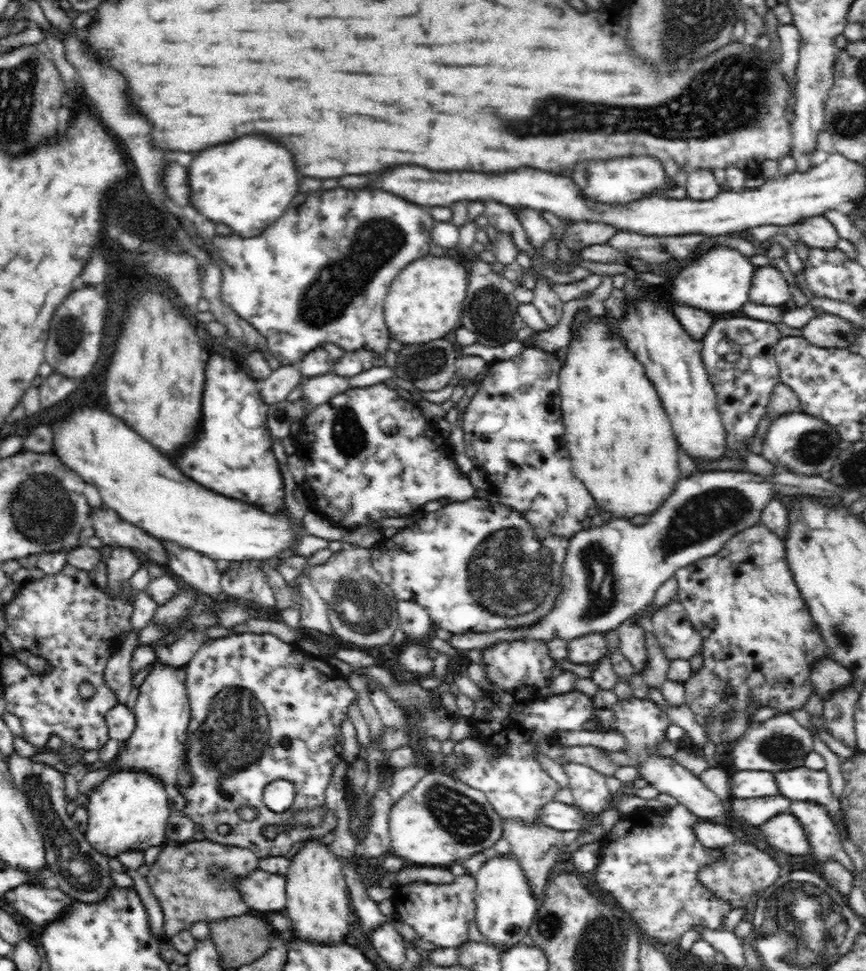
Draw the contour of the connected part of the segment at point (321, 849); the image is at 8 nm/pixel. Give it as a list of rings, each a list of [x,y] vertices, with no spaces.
[[[306,839],[302,850],[290,860],[285,884],[287,903],[282,913],[290,918],[291,931],[300,935],[300,939],[327,943],[328,940],[341,941],[343,936],[350,935],[352,925],[348,922],[348,912],[352,908],[342,863],[326,844]]]

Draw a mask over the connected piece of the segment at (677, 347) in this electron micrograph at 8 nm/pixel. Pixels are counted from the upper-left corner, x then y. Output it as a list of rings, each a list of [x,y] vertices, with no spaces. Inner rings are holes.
[[[628,300],[626,316],[616,320],[620,333],[628,339],[628,348],[644,364],[644,371],[659,393],[668,413],[677,443],[692,460],[713,461],[726,456],[727,432],[717,407],[716,392],[701,357],[702,343],[691,337],[662,302]]]

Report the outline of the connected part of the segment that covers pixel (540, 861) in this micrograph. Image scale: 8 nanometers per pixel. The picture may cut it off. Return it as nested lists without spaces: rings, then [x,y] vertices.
[[[512,821],[502,826],[502,836],[509,842],[510,852],[514,853],[520,860],[520,866],[525,870],[525,874],[529,878],[529,884],[531,884],[532,893],[534,893],[536,899],[542,901],[543,892],[548,884],[552,867],[558,860],[558,854],[562,854],[564,846],[574,842],[578,835],[577,830],[556,832],[556,829],[542,823],[538,824],[538,826],[531,826],[531,824]]]

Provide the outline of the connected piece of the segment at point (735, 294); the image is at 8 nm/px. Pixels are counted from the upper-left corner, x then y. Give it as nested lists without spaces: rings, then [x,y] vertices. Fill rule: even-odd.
[[[717,246],[710,249],[706,254],[702,254],[696,257],[687,267],[683,268],[672,284],[672,297],[674,301],[679,304],[690,305],[694,308],[704,309],[710,312],[714,312],[713,315],[720,312],[736,312],[740,314],[742,305],[749,301],[749,293],[751,292],[751,285],[753,276],[758,268],[751,261],[750,257],[743,256],[738,250],[730,247]]]

